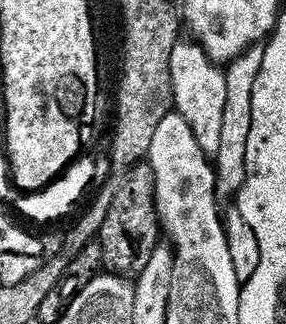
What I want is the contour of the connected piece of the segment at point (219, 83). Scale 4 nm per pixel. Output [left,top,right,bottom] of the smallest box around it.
[171,45,227,157]

